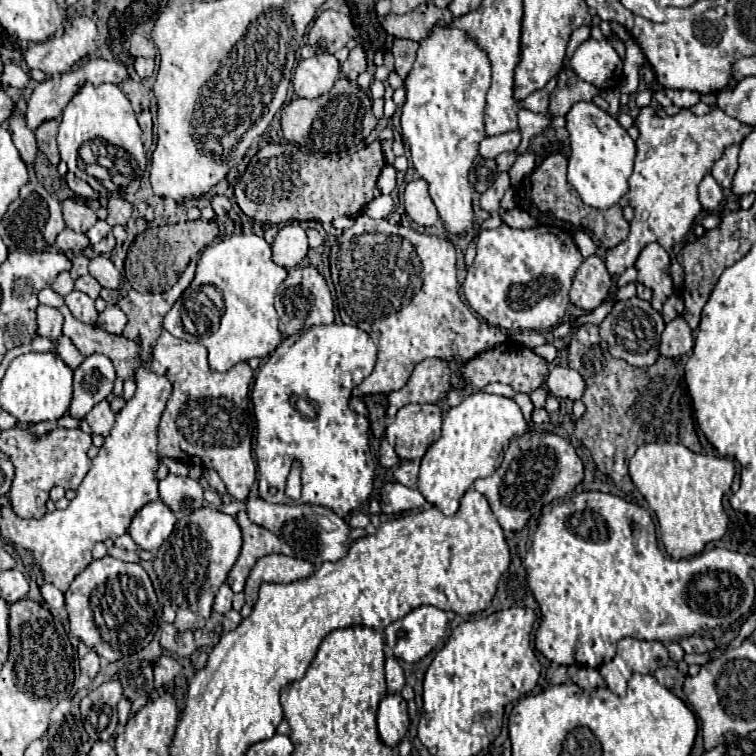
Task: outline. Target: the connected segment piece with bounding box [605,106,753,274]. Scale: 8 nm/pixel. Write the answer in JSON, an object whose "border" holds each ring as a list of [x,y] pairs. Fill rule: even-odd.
{"border":[[[647,106],[641,108],[635,126],[639,128],[635,168],[629,176],[629,192],[621,200],[621,206],[631,206],[635,210],[635,218],[631,222],[629,238],[607,252],[605,264],[613,274],[623,274],[633,266],[639,252],[649,242],[659,242],[669,252],[683,240],[693,220],[703,210],[697,196],[703,176],[711,174],[713,164],[723,156],[727,146],[741,144],[753,130],[753,126],[737,122],[717,106],[703,116],[695,116],[691,110],[683,108],[679,114],[667,118],[657,116],[657,112]]]}

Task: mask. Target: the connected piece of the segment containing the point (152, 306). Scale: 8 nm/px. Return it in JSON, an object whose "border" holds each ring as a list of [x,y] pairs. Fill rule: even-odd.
{"border":[[[191,262],[191,264],[187,266],[187,270],[181,274],[179,282],[177,282],[173,288],[169,288],[167,292],[161,292],[161,294],[141,294],[141,292],[137,292],[137,290],[129,290],[129,292],[117,302],[117,306],[119,306],[119,308],[125,312],[125,316],[127,316],[127,324],[122,335],[130,340],[141,340],[141,344],[143,344],[141,356],[143,356],[143,358],[147,358],[147,356],[151,354],[151,346],[155,344],[155,340],[159,338],[159,334],[161,334],[161,330],[163,330],[163,318],[165,318],[165,314],[171,310],[171,306],[175,304],[175,300],[177,300],[177,298],[185,292],[185,288],[191,284],[191,280],[193,280],[193,276],[195,276],[195,268],[197,268],[197,264]]]}

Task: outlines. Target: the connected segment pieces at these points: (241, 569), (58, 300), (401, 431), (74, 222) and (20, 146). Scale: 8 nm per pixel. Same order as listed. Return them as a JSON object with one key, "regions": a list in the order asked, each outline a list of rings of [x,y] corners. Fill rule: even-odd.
{"regions":[[[[239,512],[237,520],[243,530],[243,548],[241,548],[241,554],[239,554],[235,566],[231,568],[231,572],[227,576],[227,584],[231,586],[233,592],[243,592],[245,580],[247,580],[253,564],[259,558],[263,558],[267,554],[285,554],[285,556],[295,556],[295,554],[273,532],[249,522],[245,512]]],[[[47,287],[39,292],[38,300],[40,304],[47,305],[59,309],[61,305],[64,305],[64,298],[51,290],[51,287]]],[[[407,404],[397,412],[395,420],[387,426],[387,442],[397,450],[397,456],[401,460],[419,460],[427,452],[427,448],[439,438],[441,420],[443,414],[437,404]]],[[[63,200],[61,206],[63,206],[63,220],[67,228],[75,232],[87,232],[97,222],[97,214],[83,202]]],[[[15,110],[9,116],[9,132],[13,136],[13,142],[17,146],[17,150],[21,152],[21,158],[27,164],[33,164],[35,154],[37,154],[37,142],[35,142],[35,134],[25,126],[25,118]]]]}

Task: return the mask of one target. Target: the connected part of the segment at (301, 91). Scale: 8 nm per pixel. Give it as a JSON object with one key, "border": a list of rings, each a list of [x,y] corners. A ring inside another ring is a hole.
{"border":[[[315,54],[299,62],[293,74],[293,88],[301,98],[319,98],[333,88],[337,78],[339,60],[333,54]]]}

